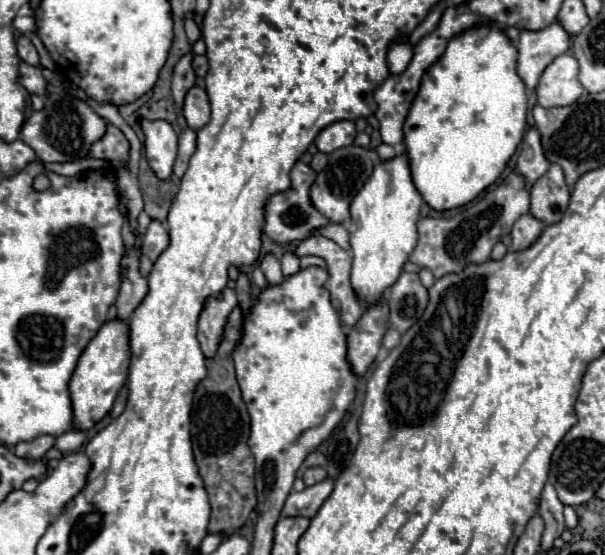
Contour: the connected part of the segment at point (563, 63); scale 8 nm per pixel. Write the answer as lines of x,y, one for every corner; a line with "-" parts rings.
573,55
555,57
541,73
537,85
537,101
541,107
565,107
583,95
577,81
577,59

